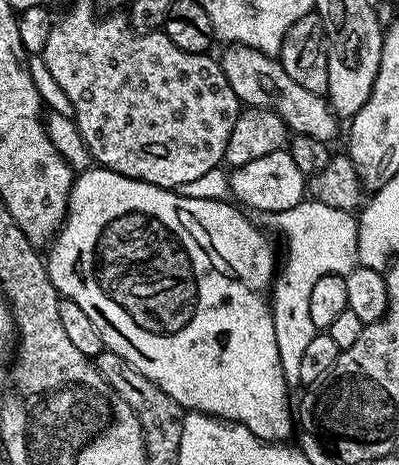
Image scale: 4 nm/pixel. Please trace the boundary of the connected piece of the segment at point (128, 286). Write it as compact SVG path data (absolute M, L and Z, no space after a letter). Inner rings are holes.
M89 168L83 171L68 194L68 217L60 233L50 243L50 273L54 288L61 298L74 300L74 304L86 312L94 328L98 328L98 336L102 336L107 353L122 356L126 364L138 368L146 380L158 384L158 388L162 388L162 392L166 392L166 396L174 399L185 411L237 422L254 432L254 436L263 442L287 443L291 439L288 437L292 434L292 422L294 426L294 406L288 403L290 387L282 372L282 360L278 360L278 340L274 340L274 316L270 301L270 276L277 273L278 254L268 250L267 240L260 235L258 227L252 226L250 219L244 218L243 209L228 210L224 202L188 202L184 194L187 193L165 192L160 186L146 186L133 178L121 178L113 170Z

